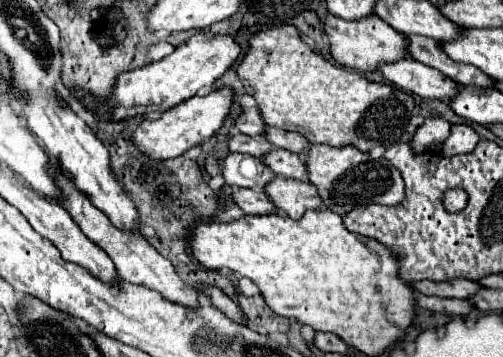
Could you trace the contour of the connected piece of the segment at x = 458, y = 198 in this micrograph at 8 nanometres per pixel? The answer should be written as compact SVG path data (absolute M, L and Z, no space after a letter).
M450 188L450 190L446 190L442 200L444 200L444 206L448 212L460 212L466 208L468 194L462 188Z

